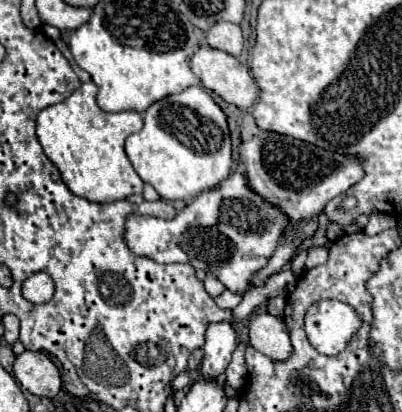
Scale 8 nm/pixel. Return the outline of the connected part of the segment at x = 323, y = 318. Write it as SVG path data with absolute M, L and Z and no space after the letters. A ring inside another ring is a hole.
M320 301L306 313L306 333L312 347L322 355L338 355L360 327L352 307L338 301Z

